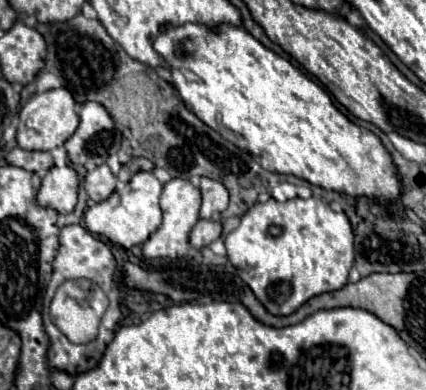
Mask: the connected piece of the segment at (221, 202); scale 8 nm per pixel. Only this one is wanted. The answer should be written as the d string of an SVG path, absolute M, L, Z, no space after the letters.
M204 177L200 181L200 189L202 189L200 217L212 219L216 213L222 213L228 207L228 191L220 181Z

